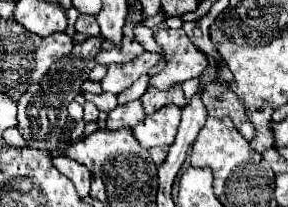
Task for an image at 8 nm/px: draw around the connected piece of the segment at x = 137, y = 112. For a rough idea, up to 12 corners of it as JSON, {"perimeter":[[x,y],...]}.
{"perimeter":[[140,101],[108,113],[106,129],[132,129],[144,119]]}

